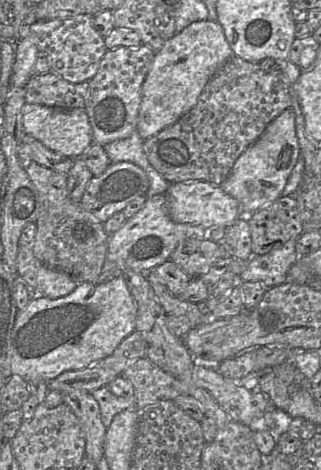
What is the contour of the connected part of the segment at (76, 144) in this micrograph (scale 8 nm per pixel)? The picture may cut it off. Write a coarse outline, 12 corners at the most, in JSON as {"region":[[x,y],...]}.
{"region":[[25,103],[26,134],[72,159],[93,143],[85,107]]}

